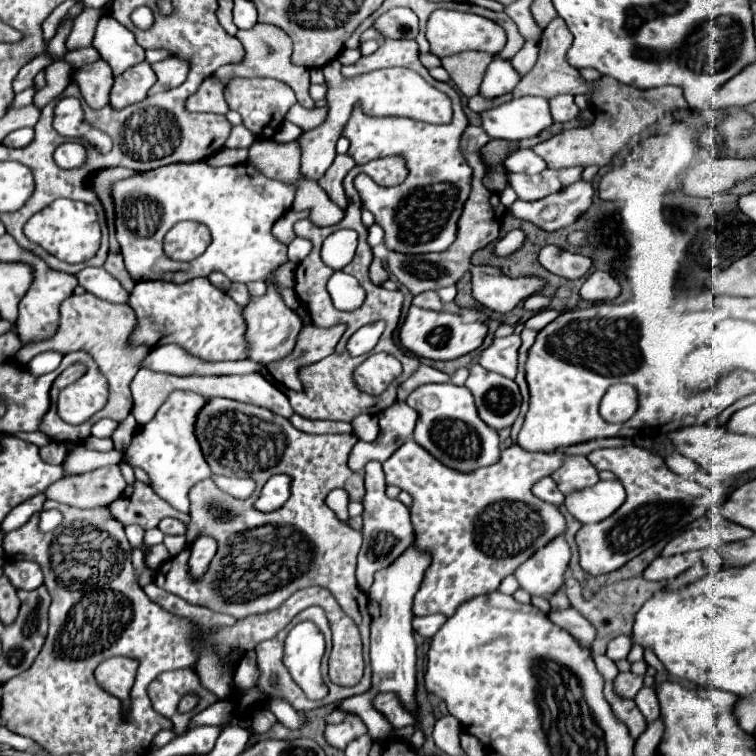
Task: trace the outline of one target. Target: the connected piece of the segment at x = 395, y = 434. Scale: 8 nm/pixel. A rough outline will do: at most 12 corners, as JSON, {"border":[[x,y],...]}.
{"border":[[393,403],[379,413],[381,433],[357,441],[349,469],[359,473],[371,459],[389,459],[413,437],[417,411]]}

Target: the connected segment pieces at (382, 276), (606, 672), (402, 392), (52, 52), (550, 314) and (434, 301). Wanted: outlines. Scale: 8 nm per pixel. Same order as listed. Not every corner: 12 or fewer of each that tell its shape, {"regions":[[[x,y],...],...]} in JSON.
{"regions":[[[373,259],[369,273],[375,285],[389,279],[381,259]],[[595,655],[595,665],[605,681],[617,677],[617,665],[607,655]],[[421,365],[401,387],[399,399],[427,383],[449,383],[451,375]],[[71,19],[47,43],[47,55],[59,61],[67,53],[65,41],[73,29]],[[555,309],[537,311],[525,327],[541,331],[557,317]],[[435,291],[413,297],[413,305],[423,309],[441,309]]]}

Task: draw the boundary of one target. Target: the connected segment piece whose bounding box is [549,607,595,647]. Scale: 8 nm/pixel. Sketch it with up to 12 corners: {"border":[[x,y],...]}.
{"border":[[573,607],[549,613],[549,619],[567,629],[579,643],[591,647],[595,627]]}

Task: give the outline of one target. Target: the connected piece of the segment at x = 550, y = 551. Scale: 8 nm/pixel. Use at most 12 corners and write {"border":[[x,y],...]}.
{"border":[[563,535],[519,565],[515,579],[531,597],[563,587],[571,551]]}

